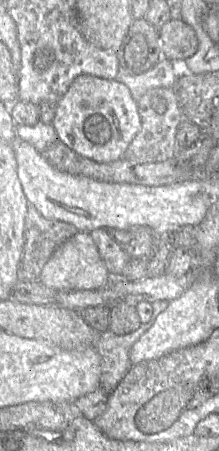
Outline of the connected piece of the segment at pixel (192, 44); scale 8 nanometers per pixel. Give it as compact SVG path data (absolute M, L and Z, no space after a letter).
M173 16L159 29L163 58L186 60L198 50L199 42L194 29L179 16Z

